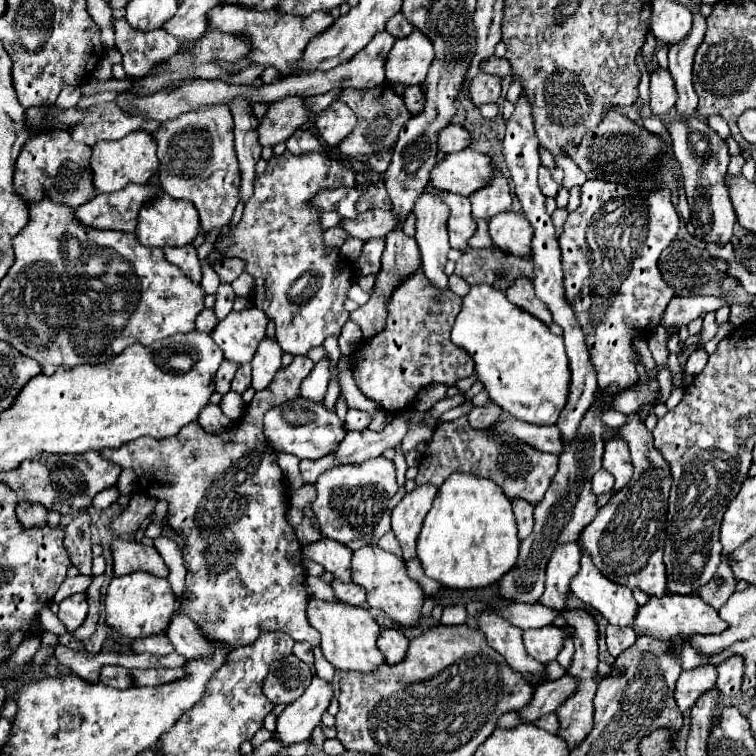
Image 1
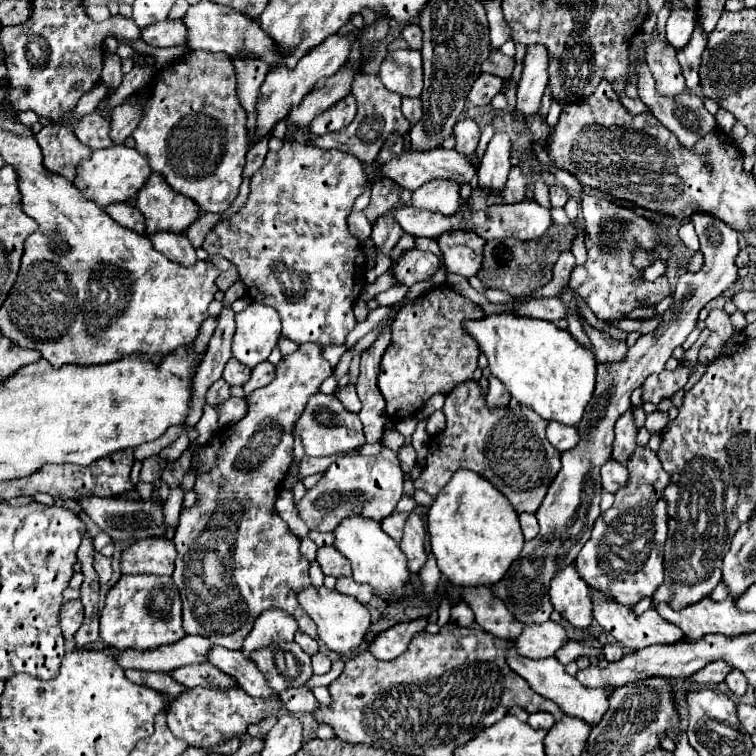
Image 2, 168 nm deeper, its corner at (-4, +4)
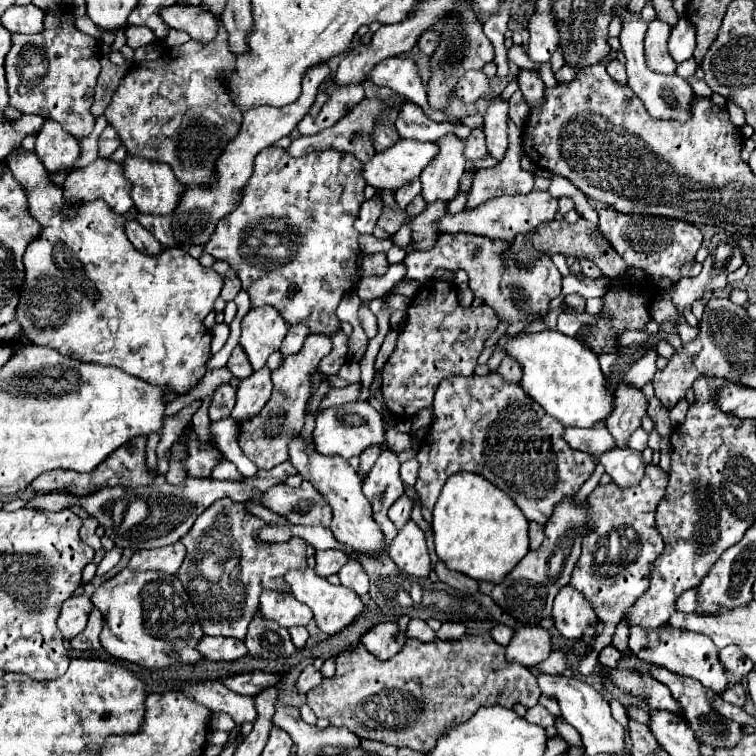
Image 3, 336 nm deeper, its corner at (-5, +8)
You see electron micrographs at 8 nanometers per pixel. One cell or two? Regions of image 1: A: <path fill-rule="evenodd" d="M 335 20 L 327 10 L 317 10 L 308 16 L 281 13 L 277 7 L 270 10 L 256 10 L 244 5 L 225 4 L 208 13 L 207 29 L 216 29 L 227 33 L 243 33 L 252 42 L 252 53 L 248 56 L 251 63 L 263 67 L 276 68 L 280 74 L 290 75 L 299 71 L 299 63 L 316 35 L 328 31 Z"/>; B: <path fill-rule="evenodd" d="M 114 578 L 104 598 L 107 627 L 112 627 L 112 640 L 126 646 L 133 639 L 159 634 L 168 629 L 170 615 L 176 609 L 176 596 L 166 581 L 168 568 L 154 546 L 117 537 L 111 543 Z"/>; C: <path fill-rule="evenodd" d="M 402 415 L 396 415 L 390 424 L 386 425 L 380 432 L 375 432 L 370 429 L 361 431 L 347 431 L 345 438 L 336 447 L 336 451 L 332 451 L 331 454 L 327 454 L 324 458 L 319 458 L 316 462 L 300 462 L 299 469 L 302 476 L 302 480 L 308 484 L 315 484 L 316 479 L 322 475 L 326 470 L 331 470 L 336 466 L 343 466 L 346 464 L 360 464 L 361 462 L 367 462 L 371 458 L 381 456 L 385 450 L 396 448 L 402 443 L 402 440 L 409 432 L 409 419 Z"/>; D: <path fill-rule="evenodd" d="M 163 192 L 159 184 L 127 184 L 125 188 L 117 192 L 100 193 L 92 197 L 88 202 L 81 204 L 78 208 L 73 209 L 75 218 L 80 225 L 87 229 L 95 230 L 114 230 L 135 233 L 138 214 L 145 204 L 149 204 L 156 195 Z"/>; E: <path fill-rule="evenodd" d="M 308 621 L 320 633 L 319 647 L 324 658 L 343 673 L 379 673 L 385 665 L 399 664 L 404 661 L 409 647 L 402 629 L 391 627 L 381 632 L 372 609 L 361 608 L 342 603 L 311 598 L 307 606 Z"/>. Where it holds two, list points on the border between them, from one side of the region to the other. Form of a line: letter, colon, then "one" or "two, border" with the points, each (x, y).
A: one
B: two, border (115, 577), (131, 571), (142, 570), (164, 579)
C: one
D: one
E: two, border (381, 632), (376, 640), (376, 645), (387, 664)

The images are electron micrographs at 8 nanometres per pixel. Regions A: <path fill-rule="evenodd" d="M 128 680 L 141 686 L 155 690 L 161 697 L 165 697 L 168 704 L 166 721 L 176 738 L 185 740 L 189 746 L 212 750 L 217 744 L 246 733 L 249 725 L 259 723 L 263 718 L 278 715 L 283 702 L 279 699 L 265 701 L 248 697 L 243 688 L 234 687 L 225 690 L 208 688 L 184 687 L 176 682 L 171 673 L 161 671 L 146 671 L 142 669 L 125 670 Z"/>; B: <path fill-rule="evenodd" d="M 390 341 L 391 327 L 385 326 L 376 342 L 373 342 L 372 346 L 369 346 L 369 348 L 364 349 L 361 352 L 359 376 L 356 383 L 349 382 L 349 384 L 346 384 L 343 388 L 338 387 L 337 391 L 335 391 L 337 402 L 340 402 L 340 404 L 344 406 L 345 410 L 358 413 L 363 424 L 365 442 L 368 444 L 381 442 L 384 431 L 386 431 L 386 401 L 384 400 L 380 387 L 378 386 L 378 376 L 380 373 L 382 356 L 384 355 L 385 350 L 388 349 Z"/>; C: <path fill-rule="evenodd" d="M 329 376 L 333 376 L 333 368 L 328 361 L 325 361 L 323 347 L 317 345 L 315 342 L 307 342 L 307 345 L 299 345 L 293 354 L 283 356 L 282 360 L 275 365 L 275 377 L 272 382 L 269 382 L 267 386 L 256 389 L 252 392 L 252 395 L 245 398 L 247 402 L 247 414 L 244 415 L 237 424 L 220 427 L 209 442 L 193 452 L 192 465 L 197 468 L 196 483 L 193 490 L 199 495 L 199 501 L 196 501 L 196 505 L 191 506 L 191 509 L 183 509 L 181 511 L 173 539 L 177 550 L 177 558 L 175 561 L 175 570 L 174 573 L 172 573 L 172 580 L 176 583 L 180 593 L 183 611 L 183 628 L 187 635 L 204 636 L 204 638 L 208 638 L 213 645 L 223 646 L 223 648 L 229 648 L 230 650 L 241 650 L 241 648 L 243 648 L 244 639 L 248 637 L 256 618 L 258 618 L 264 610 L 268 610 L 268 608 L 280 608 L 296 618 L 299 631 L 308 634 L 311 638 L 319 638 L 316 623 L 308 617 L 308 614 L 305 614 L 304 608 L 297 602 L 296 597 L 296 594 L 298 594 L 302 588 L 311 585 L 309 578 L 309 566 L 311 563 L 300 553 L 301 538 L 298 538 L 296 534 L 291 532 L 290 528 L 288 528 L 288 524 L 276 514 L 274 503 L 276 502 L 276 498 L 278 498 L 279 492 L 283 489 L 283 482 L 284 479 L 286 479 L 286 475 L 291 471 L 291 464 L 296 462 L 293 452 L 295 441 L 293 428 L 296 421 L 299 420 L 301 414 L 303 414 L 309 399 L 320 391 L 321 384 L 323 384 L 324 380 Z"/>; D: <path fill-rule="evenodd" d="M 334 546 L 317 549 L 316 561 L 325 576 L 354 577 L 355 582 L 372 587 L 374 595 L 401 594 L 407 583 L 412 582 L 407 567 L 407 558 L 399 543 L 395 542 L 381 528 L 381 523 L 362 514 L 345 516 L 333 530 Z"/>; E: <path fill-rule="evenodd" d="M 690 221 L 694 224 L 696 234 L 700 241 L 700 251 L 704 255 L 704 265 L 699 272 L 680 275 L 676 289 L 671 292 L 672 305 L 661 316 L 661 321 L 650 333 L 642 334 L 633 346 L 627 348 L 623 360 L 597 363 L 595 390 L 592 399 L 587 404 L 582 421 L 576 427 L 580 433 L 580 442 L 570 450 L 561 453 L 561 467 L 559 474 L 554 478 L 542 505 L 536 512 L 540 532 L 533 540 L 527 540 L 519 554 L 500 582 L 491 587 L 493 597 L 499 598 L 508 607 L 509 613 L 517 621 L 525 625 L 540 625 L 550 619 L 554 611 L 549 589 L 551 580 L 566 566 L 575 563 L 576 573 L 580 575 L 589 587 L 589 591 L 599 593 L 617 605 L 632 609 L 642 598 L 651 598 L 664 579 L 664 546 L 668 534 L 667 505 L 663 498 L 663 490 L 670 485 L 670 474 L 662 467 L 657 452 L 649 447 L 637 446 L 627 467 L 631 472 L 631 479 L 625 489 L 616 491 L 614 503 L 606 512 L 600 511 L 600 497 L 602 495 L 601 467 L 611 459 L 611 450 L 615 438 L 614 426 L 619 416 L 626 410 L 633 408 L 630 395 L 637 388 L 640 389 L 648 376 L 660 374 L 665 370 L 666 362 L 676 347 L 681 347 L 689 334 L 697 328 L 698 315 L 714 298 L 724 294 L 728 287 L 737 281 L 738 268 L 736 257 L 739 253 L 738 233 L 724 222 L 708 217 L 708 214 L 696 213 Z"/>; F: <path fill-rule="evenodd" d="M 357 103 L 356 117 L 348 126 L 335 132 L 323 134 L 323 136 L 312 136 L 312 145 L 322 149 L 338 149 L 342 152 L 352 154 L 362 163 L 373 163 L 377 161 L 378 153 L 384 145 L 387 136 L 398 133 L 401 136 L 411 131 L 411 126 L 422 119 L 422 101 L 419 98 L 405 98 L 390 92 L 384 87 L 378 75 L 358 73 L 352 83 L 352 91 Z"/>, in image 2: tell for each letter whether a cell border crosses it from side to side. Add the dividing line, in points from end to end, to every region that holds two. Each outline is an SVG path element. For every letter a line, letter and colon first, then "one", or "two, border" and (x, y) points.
A: two, border (189, 689), (178, 699), (168, 705)
B: two, border (355, 383), (360, 403), (360, 409), (356, 412)
C: one
D: two, border (333, 547), (348, 561), (353, 576)
E: two, border (601, 512), (591, 527), (589, 537), (577, 553), (575, 562)
F: two, border (401, 97), (400, 110), (410, 126)

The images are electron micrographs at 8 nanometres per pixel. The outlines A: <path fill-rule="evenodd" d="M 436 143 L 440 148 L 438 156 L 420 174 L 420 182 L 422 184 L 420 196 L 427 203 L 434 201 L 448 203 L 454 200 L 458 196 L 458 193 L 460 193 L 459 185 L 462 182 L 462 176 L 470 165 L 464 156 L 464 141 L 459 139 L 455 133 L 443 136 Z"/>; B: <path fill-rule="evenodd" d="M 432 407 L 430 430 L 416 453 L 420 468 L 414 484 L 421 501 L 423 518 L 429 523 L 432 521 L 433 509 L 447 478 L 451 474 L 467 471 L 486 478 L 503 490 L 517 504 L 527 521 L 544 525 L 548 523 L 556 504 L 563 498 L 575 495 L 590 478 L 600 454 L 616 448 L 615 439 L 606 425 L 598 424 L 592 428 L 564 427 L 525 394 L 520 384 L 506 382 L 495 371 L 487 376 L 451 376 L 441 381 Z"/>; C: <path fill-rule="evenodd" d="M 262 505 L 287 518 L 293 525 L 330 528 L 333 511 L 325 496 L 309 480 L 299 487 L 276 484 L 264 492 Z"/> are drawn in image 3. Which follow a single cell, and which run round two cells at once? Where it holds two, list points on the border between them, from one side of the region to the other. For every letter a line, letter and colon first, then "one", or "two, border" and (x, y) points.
A: one
B: two, border (564, 427), (562, 437), (571, 446), (592, 454), (596, 458)
C: one

